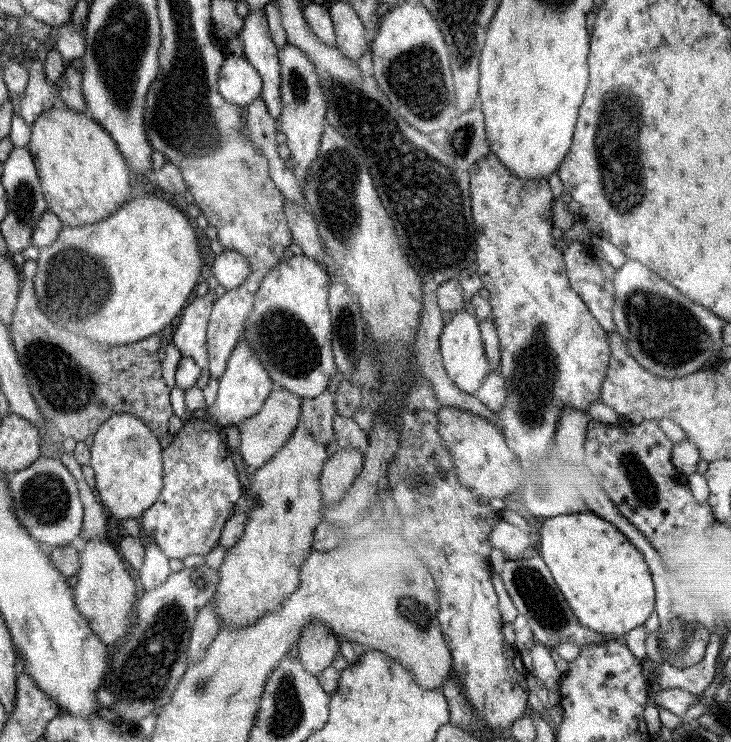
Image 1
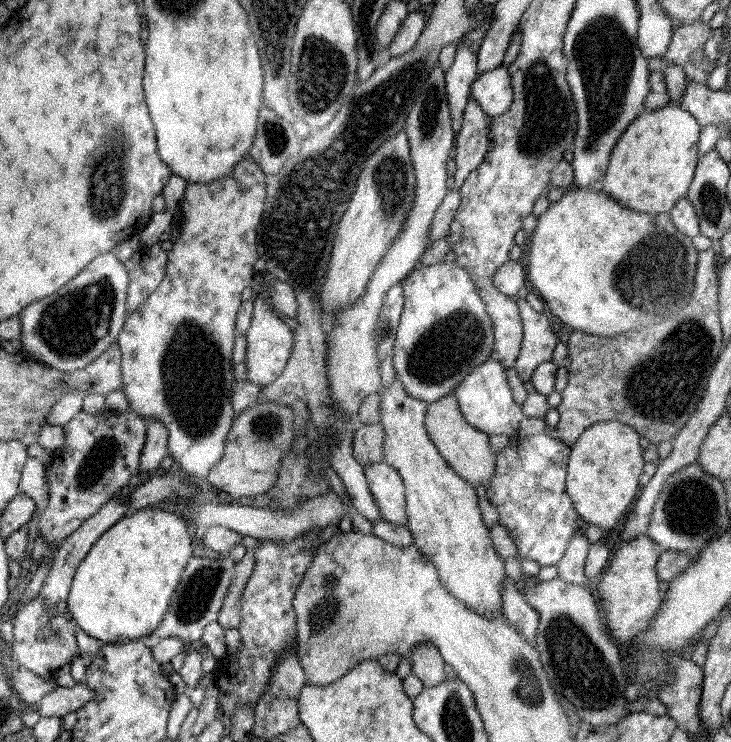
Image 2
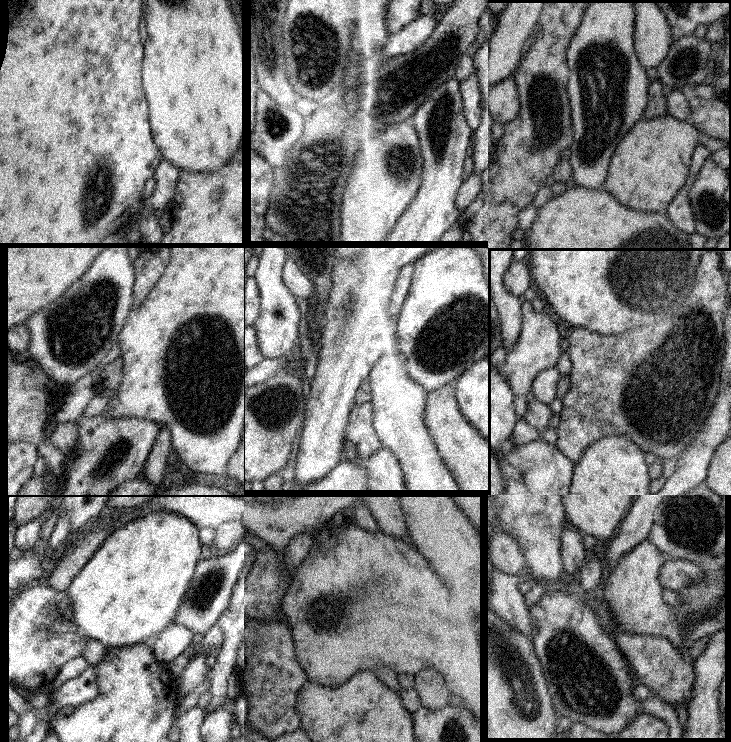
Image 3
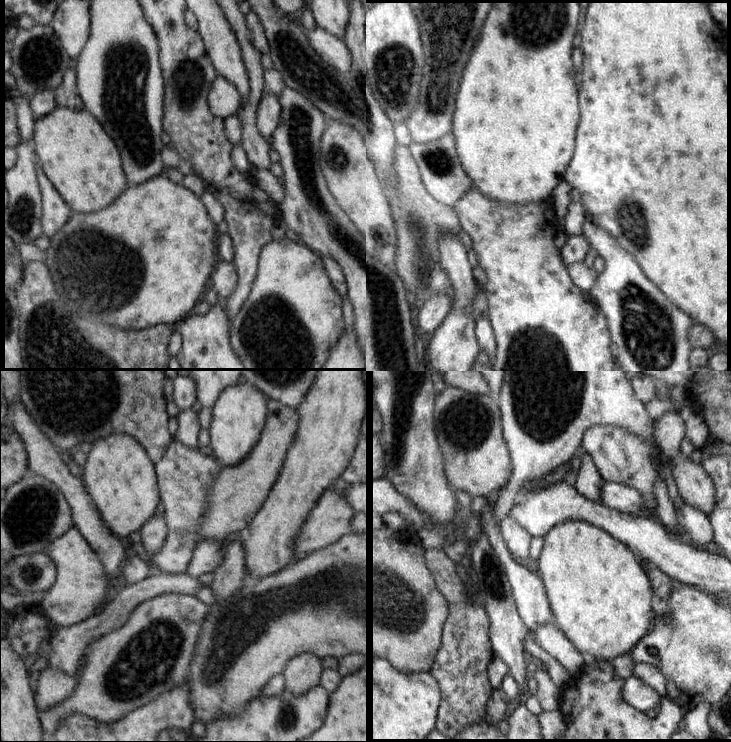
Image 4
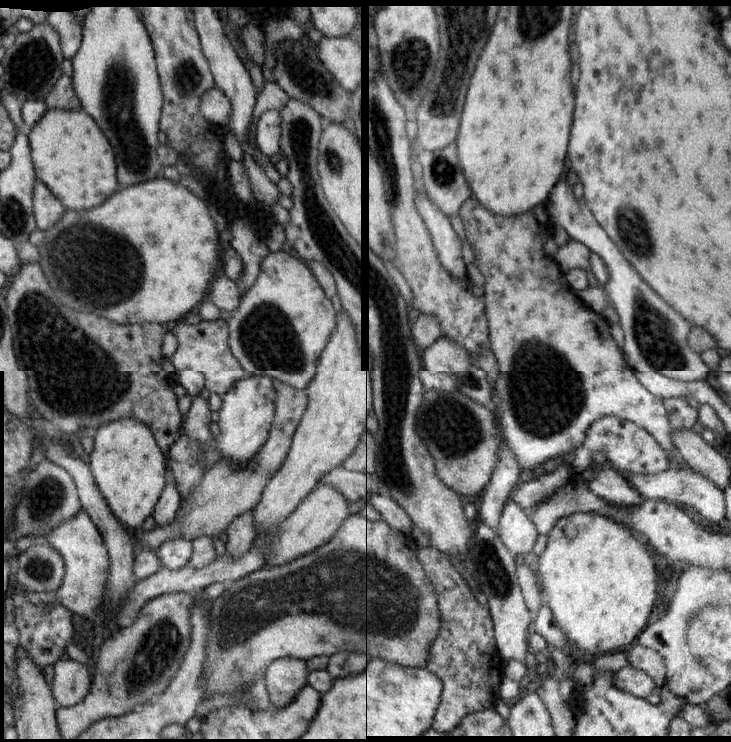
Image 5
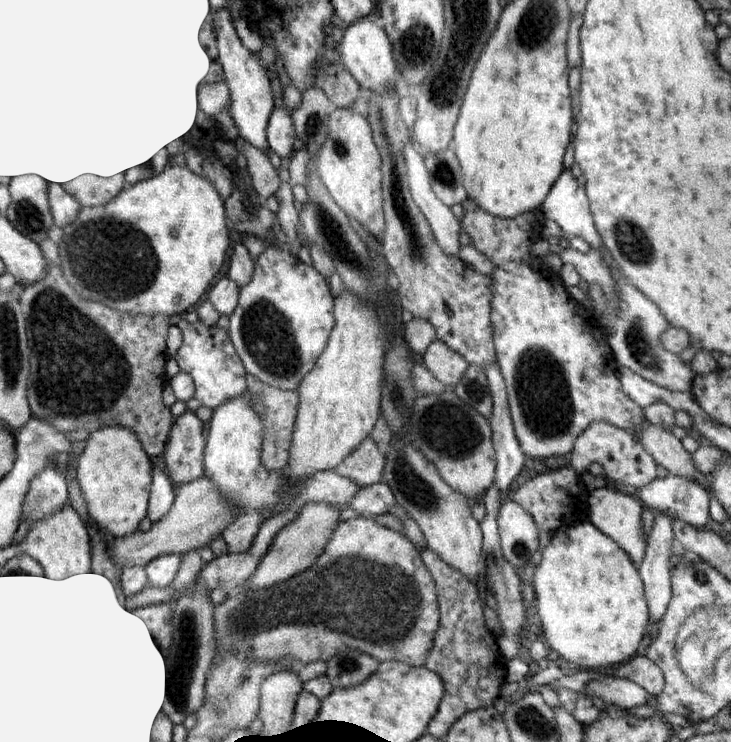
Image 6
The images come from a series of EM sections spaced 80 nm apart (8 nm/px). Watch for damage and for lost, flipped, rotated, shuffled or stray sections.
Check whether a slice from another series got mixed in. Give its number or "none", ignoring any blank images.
none

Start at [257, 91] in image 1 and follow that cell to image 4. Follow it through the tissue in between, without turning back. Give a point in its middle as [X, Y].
[224, 100]

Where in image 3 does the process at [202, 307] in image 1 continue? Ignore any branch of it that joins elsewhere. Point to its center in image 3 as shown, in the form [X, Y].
[537, 348]

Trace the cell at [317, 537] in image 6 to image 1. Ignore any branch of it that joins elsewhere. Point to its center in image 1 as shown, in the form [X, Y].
[346, 467]

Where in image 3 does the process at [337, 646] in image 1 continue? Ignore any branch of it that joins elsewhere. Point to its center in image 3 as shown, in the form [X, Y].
[433, 692]

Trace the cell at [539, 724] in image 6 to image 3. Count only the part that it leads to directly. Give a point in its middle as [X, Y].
[215, 728]

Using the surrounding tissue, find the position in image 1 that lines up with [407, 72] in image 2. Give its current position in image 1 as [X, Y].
[326, 66]

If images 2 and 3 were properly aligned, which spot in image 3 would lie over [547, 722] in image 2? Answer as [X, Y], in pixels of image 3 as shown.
[549, 733]

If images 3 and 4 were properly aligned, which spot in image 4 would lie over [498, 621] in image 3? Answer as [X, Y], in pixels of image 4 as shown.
[236, 604]

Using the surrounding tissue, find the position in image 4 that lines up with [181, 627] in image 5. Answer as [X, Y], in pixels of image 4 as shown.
[180, 629]

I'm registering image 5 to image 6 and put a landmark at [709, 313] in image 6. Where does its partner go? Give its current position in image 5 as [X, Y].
[721, 316]

